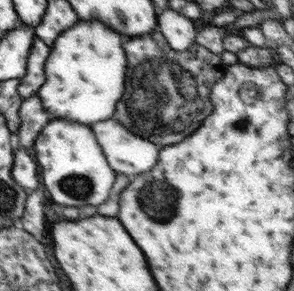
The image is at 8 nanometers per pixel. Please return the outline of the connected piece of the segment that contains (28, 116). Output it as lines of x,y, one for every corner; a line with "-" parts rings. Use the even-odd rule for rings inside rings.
35,94
33,97
24,100
19,115
23,121
23,125
17,133
19,145
25,151
32,151
41,130
51,121
51,113
47,113
43,99

